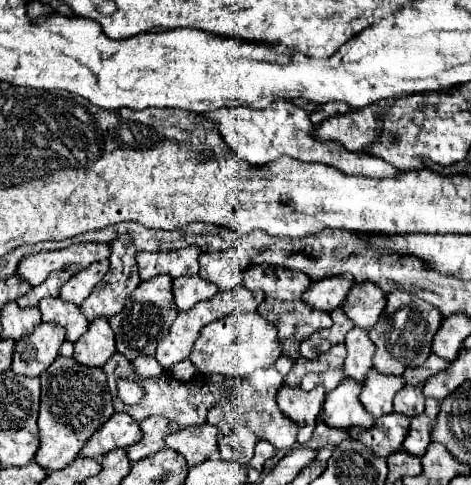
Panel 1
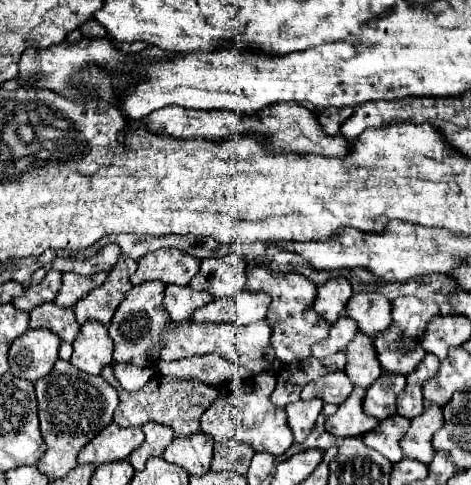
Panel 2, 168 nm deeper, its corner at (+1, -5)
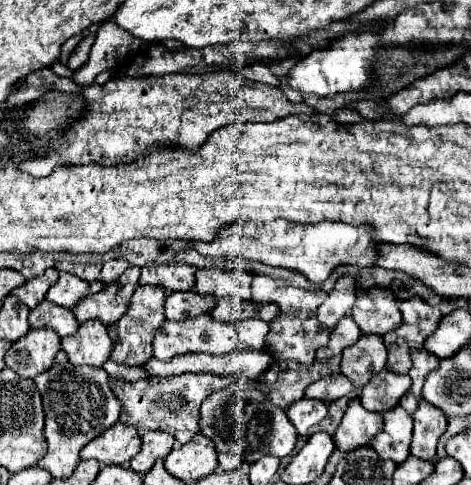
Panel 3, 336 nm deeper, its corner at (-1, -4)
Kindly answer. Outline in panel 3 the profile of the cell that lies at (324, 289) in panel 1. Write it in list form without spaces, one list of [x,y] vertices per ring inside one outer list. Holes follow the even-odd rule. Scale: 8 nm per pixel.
[[[339,277],[335,287],[329,291],[325,303],[317,309],[317,317],[329,329],[335,329],[337,321],[349,313],[355,301],[355,285],[351,277]]]

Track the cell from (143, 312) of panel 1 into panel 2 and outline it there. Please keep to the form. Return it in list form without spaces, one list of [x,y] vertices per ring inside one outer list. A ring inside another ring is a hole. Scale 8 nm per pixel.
[[[143,282],[139,286],[133,286],[121,306],[117,308],[111,324],[109,324],[109,336],[115,344],[113,358],[115,362],[127,362],[133,366],[147,366],[155,368],[159,362],[159,348],[161,348],[161,332],[169,324],[169,314],[165,314],[163,306],[163,282]]]

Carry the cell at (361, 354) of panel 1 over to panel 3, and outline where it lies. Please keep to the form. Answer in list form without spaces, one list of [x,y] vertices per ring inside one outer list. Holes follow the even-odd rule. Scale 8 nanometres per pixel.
[[[361,335],[355,345],[343,351],[341,373],[351,379],[355,387],[363,387],[375,373],[383,371],[387,363],[387,349],[379,335]]]

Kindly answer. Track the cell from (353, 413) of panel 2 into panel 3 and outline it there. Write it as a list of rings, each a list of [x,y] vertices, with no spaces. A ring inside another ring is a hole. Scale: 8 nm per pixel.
[[[359,397],[351,399],[347,411],[333,435],[335,447],[341,451],[353,451],[357,447],[369,445],[371,439],[383,429],[381,413],[371,413],[363,409]]]

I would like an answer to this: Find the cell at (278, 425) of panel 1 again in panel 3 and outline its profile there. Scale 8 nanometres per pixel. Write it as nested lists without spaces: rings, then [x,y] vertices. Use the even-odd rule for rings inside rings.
[[[229,385],[227,389],[211,393],[201,405],[201,427],[203,435],[215,443],[217,451],[231,451],[247,463],[259,461],[265,455],[283,459],[297,443],[297,431],[285,411],[275,407],[261,391],[249,385],[243,389]]]

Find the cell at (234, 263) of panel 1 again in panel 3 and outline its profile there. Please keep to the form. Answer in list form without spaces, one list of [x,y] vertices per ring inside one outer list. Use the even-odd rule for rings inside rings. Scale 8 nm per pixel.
[[[207,267],[195,273],[195,291],[203,295],[213,295],[213,297],[229,295],[235,299],[249,299],[251,279],[253,279],[253,273],[247,273],[247,271]]]

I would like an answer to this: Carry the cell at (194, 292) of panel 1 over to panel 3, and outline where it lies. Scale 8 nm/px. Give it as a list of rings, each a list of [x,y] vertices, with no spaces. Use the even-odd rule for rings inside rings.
[[[195,291],[169,293],[165,301],[165,317],[169,321],[181,321],[187,317],[209,313],[213,307],[215,307],[213,297],[203,297],[201,293],[195,293]]]

